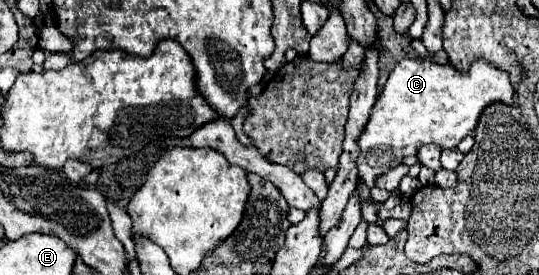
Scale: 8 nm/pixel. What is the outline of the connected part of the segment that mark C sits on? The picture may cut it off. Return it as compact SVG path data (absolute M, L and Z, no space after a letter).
M427 57L425 59L401 59L397 63L397 67L393 69L393 73L389 75L385 89L381 91L377 103L373 105L371 119L359 137L359 147L361 147L361 155L357 159L359 177L363 177L367 187L371 189L379 175L397 167L403 161L403 157L415 155L421 145L435 143L443 149L457 147L463 137L467 137L471 131L475 131L477 121L485 107L489 107L493 103L505 103L505 105L513 103L513 93L515 91L511 87L509 75L503 69L495 67L493 63L485 63L483 59L477 59L465 73L457 71L449 63L439 65Z

